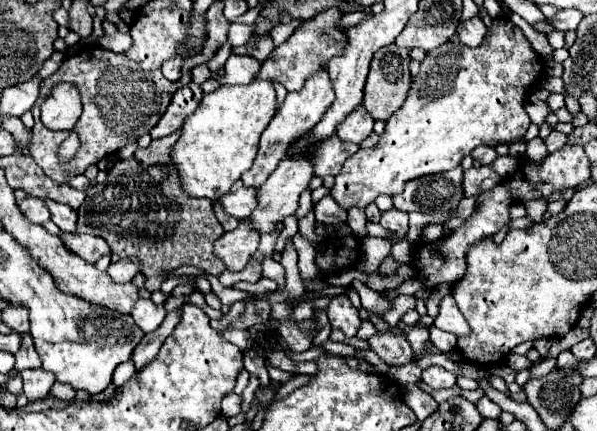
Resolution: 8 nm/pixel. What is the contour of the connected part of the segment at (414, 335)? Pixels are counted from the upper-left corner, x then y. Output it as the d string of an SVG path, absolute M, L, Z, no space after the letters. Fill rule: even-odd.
M397 323L397 327L403 331L403 335L407 337L407 341L411 343L413 347L413 353L415 355L421 355L421 351L425 349L425 343L429 339L429 329L421 329L421 327L415 327L415 325L405 325L405 323Z

